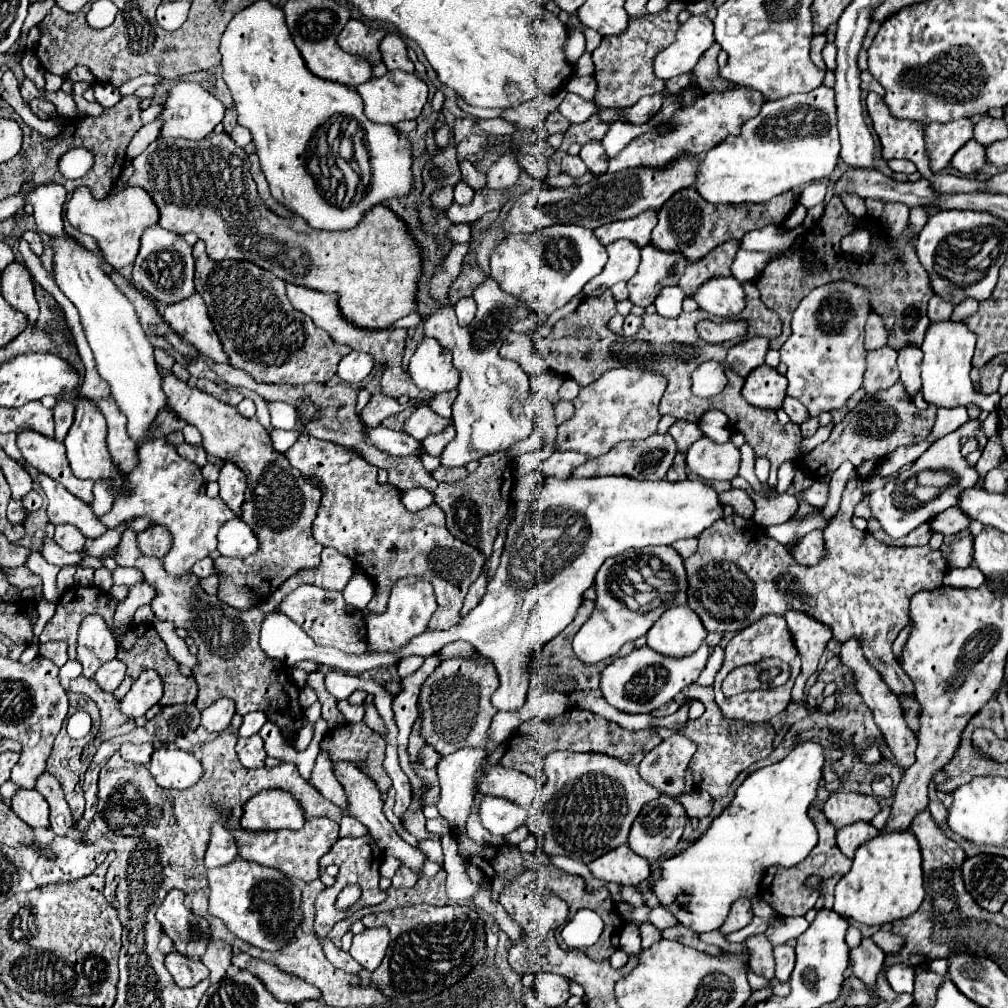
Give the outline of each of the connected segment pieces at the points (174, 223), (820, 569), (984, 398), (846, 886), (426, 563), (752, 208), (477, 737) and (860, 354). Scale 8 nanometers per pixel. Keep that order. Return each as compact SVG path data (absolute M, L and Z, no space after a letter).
M211 132L199 142L189 142L185 138L157 138L133 158L133 168L135 170L127 180L127 186L139 186L153 198L159 208L159 226L177 234L195 232L207 244L211 260L249 260L285 282L319 292L333 292L337 294L341 316L363 330L385 330L395 320L415 310L421 254L415 240L409 236L407 226L389 208L381 204L373 206L355 228L343 232L313 230L295 214L291 218L281 218L265 208L249 172L249 156L231 140L229 134Z
M849 480L839 508L841 516L833 518L823 533L825 547L828 547L828 556L815 566L797 564L789 554L789 550L777 540L773 540L771 536L767 536L763 528L749 526L745 530L737 530L733 524L727 524L725 520L717 520L713 528L705 530L699 536L697 552L685 560L687 582L689 582L687 602L689 608L697 612L707 632L721 632L721 634L739 632L749 624L757 622L765 614L785 616L787 612L793 610L793 612L803 612L807 616L813 616L817 622L833 630L837 642L843 644L851 638L857 638L863 648L863 656L881 674L883 682L891 688L891 692L913 696L913 682L909 680L909 676L905 676L905 672L901 672L901 666L893 656L891 644L897 638L897 634L909 624L907 610L909 610L911 596L921 590L939 588L947 568L945 562L941 560L941 552L931 550L929 544L917 548L887 546L875 540L869 532L855 530L851 526L851 514L861 498L863 498L861 480Z
M941 322L941 324L931 324L925 342L921 345L923 359L921 363L921 378L923 398L927 404L933 404L937 408L955 408L955 406L965 406L971 402L977 402L982 410L991 412L999 407L1001 396L998 392L990 395L973 392L971 386L971 358L975 350L975 336L965 328L961 322Z
M891 832L879 834L857 850L851 872L835 888L833 910L843 918L853 918L867 926L883 926L917 912L923 896L919 844L911 832Z
M301 434L297 442L285 452L289 464L301 474L317 476L325 488L319 514L313 522L313 536L319 544L337 548L349 556L357 568L373 582L375 596L367 608L375 614L383 614L391 594L391 586L397 578L417 576L433 584L439 608L431 616L427 630L449 630L461 616L463 600L469 586L483 572L485 556L481 550L451 536L445 528L445 512L435 504L413 514L401 500L399 490L391 484L377 482L377 470L367 464L353 450L339 444L317 440L309 434Z
M685 188L677 192L677 196L671 196L667 204L659 210L657 226L651 232L651 244L661 252L679 252L689 262L697 262L705 258L713 248L727 240L741 242L743 236L751 230L759 230L767 224L783 224L783 220L789 216L789 212L797 206L799 192L791 190L785 192L785 196L777 196L769 200L769 204L739 204L739 206L717 206L717 204L705 204L693 188Z
M451 658L443 660L437 670L423 682L419 692L419 716L421 716L421 738L433 746L441 756L457 752L459 748L487 746L487 730L495 708L491 694L497 690L499 678L493 664L477 666L471 660Z
M833 282L811 290L793 312L791 330L793 334L781 346L781 362L787 364L787 394L797 398L809 412L811 418L819 418L821 412L839 410L845 402L861 388L863 372L865 372L865 348L863 348L863 326L869 316L869 292L857 288L857 284L849 282Z

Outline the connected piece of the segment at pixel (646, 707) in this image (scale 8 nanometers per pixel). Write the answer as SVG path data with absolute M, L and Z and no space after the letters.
M703 642L697 648L697 652L689 654L689 656L681 656L681 658L663 656L663 654L651 650L649 646L635 648L625 658L613 660L601 672L599 688L605 696L605 700L621 712L629 712L629 714L651 712L651 710L671 702L685 686L693 684L697 680L697 676L701 674L701 670L705 668L707 658L709 658L709 644L707 642Z

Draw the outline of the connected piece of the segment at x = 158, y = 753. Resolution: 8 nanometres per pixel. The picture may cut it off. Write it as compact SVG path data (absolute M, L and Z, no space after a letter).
M163 744L153 752L149 772L161 788L189 790L201 780L203 766L195 754L177 748L177 744Z

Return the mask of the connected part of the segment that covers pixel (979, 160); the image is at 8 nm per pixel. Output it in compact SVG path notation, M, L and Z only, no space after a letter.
M969 140L963 148L959 148L959 152L955 152L951 166L967 176L967 174L975 174L977 170L981 170L985 164L985 146L977 144L975 140Z

